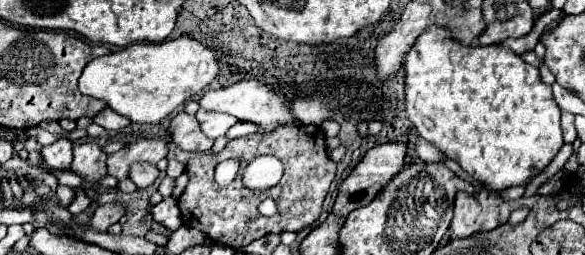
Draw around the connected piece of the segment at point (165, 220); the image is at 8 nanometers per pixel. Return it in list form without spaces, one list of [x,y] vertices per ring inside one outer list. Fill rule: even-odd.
[[[165,197],[161,203],[157,203],[153,209],[151,209],[155,221],[159,221],[161,225],[169,227],[171,231],[177,231],[183,221],[181,221],[181,213],[179,213],[179,207],[177,207],[177,201],[173,197]]]

